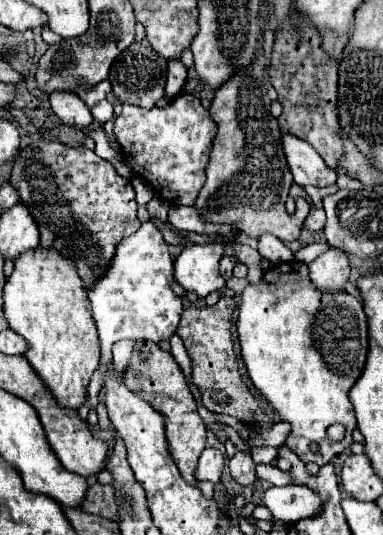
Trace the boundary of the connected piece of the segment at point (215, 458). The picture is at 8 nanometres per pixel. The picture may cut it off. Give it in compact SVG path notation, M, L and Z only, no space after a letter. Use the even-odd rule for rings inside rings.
M206 447L202 451L202 455L200 455L196 477L212 481L216 485L216 489L222 491L222 485L220 485L222 469L224 469L224 455L222 455L222 451L216 449L216 447Z

